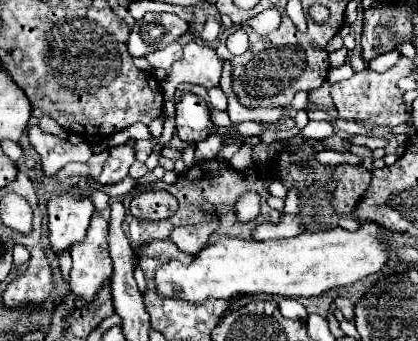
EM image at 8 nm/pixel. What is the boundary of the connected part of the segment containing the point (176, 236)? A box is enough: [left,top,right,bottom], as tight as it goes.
[169,221,217,253]

